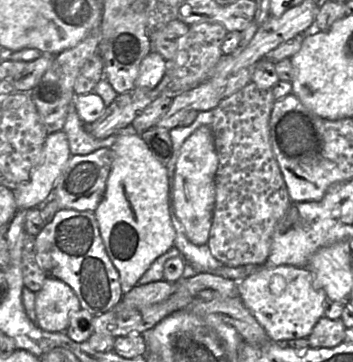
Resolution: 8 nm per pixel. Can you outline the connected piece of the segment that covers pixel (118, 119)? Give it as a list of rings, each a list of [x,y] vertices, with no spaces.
[[[134,88],[118,94],[114,101],[105,109],[102,116],[84,130],[98,139],[107,138],[131,127],[132,121],[162,92],[154,89]]]

